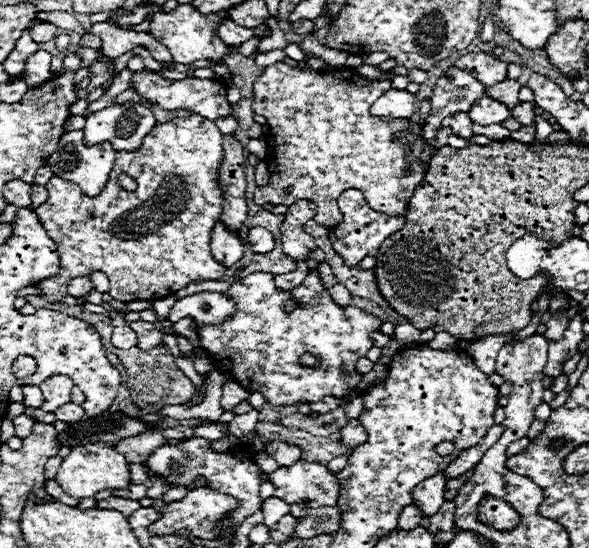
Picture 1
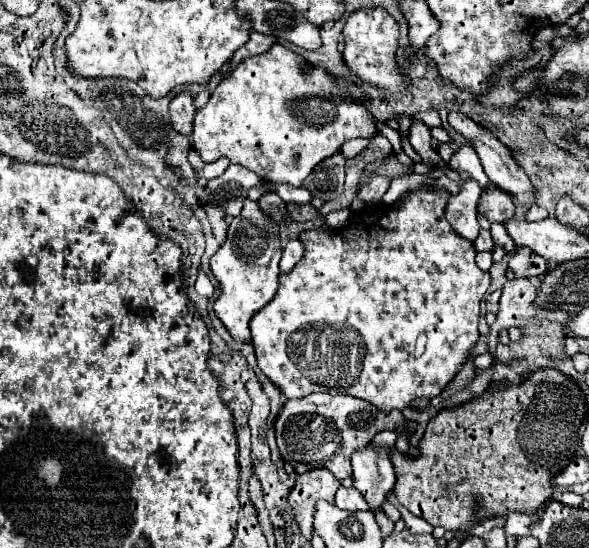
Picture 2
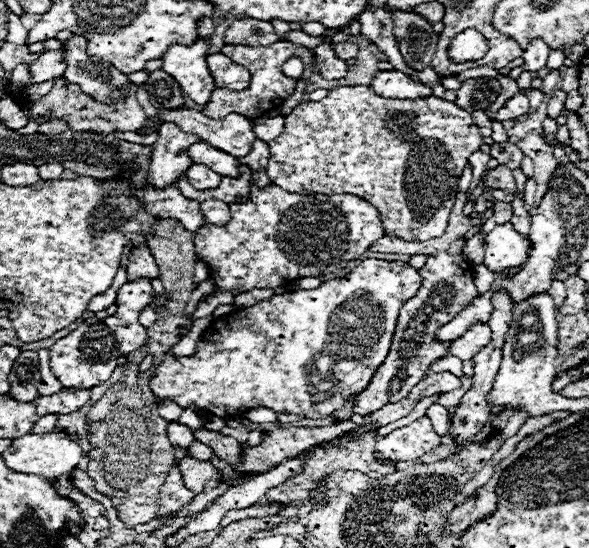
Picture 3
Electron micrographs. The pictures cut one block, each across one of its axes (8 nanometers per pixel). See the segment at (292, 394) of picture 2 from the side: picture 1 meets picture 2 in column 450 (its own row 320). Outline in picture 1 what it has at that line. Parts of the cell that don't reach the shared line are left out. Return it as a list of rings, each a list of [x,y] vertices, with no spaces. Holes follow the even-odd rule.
[[[254,272],[236,280],[226,290],[226,294],[236,300],[236,314],[220,326],[198,322],[200,346],[212,354],[212,362],[218,370],[236,378],[248,392],[264,394],[270,404],[318,402],[324,396],[342,398],[346,390],[360,382],[362,374],[356,372],[354,364],[374,346],[368,334],[378,330],[382,322],[360,308],[336,306],[330,294],[322,288],[318,272],[310,272],[304,284],[286,292],[276,290],[272,278],[272,274]],[[286,298],[296,298],[300,306],[286,312]],[[304,352],[318,356],[322,366],[316,370],[302,368],[298,358]],[[340,366],[344,366],[350,376],[344,376]]]

